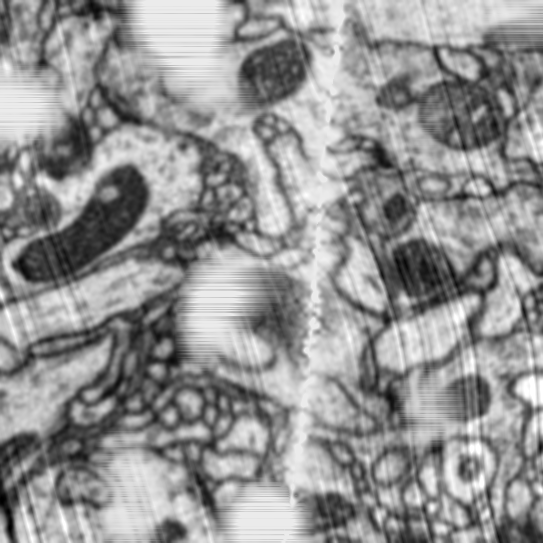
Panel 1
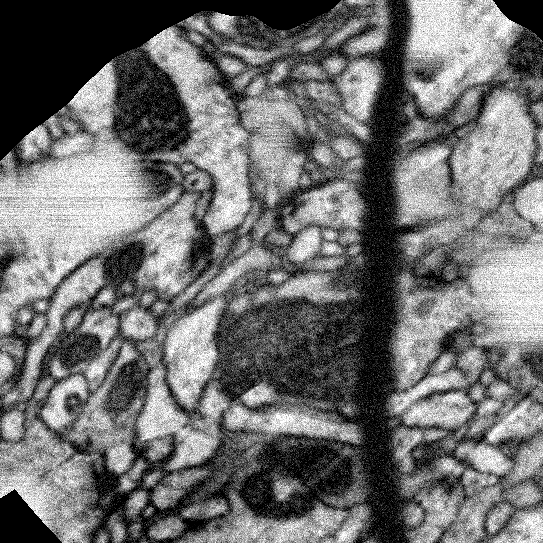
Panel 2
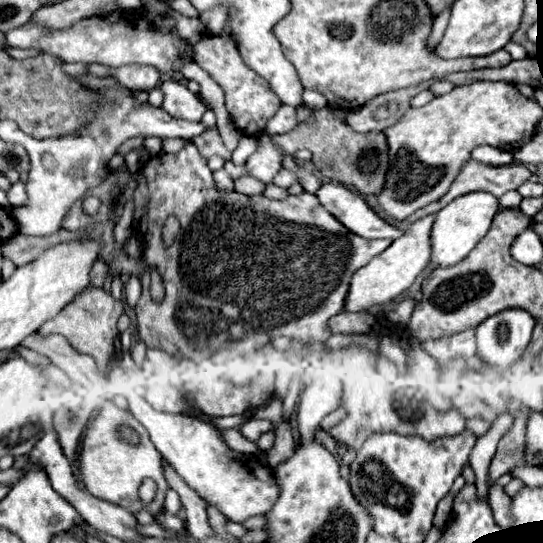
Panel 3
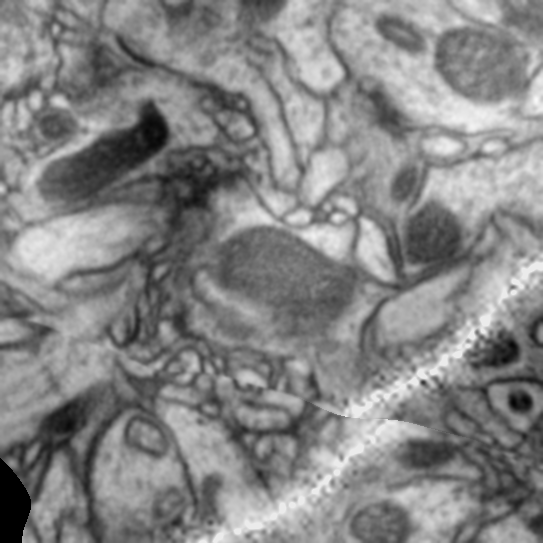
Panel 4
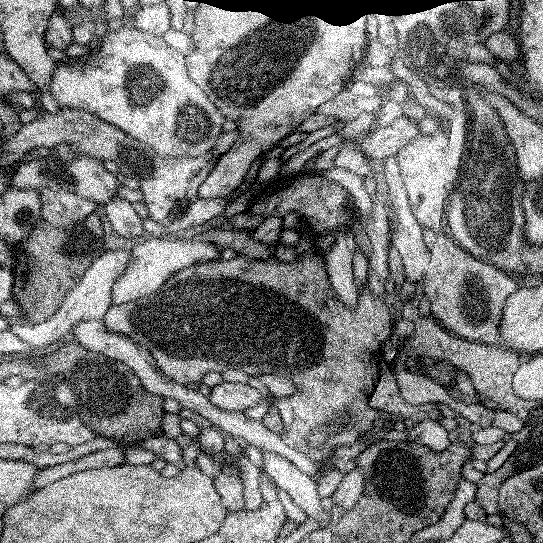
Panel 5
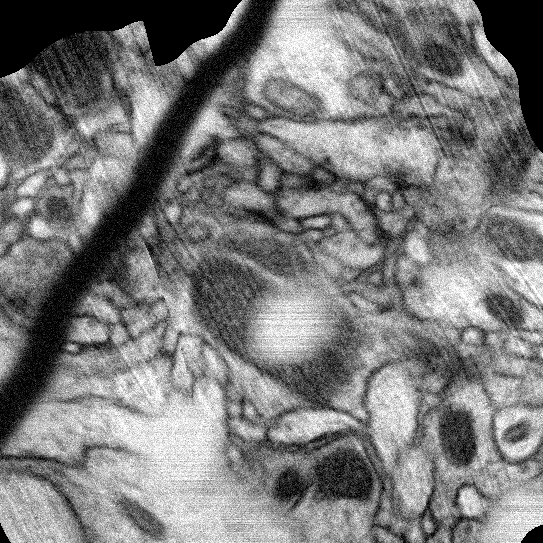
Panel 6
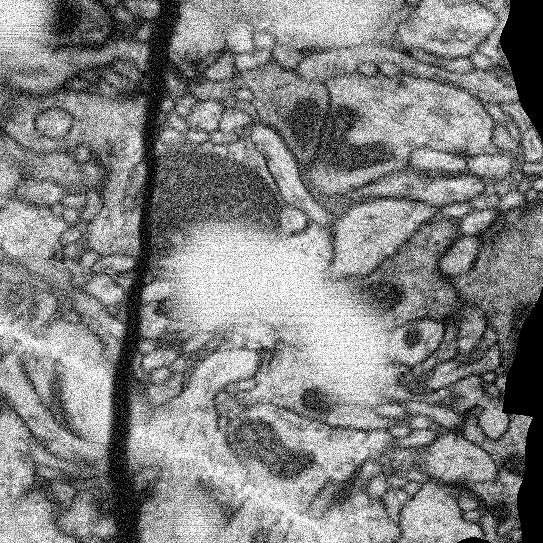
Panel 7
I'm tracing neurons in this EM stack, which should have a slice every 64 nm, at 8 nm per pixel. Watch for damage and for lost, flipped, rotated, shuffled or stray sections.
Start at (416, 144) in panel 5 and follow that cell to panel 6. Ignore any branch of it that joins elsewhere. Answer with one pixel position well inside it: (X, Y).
(314, 56)

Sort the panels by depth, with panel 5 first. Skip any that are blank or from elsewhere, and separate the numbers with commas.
5, 2, 7, 3, 6, 4, 1

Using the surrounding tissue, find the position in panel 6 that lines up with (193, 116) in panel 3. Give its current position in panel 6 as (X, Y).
(103, 327)

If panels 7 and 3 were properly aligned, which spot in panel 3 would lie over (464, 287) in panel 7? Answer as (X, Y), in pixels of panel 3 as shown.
(540, 270)

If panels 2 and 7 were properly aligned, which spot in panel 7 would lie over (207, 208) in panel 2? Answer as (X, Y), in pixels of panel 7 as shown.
(244, 379)

